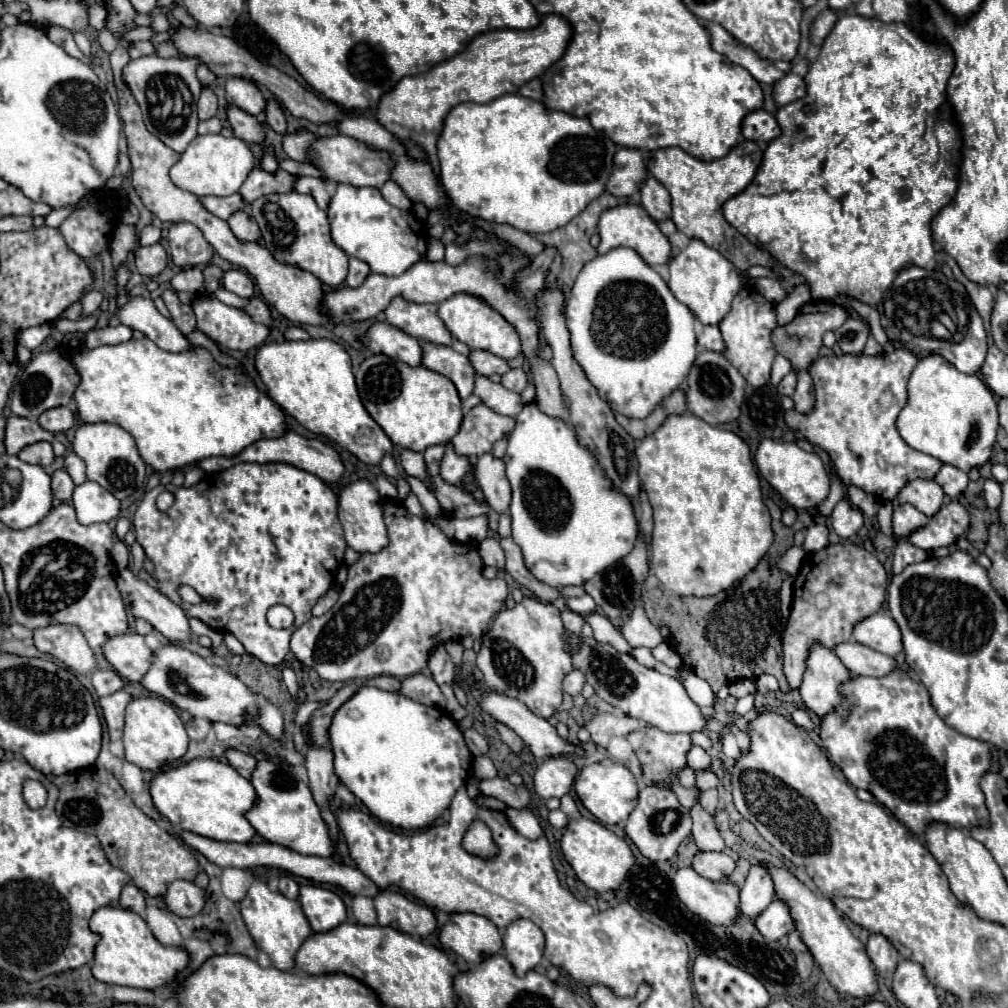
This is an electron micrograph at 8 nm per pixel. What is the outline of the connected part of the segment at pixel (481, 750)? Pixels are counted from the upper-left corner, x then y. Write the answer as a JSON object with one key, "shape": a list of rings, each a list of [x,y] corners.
{"shape":[[[465,729],[465,731],[463,731],[463,737],[465,737],[465,741],[467,741],[469,751],[471,751],[475,757],[487,753],[489,747],[487,747],[487,741],[485,741],[483,735],[479,735],[479,733],[473,731],[473,729]]]}

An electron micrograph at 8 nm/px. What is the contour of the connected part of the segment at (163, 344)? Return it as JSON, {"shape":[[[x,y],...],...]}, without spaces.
{"shape":[[[131,297],[127,305],[121,309],[121,313],[119,311],[118,317],[123,325],[141,331],[145,337],[149,337],[165,351],[183,353],[195,347],[183,333],[179,333],[171,319],[165,319],[157,311],[151,299]]]}

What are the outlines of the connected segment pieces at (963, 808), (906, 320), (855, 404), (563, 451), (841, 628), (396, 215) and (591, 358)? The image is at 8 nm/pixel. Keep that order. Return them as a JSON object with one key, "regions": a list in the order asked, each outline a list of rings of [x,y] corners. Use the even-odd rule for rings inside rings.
{"regions":[[[[893,669],[885,677],[855,675],[851,681],[839,685],[839,693],[841,703],[821,717],[821,735],[827,757],[843,771],[853,787],[873,793],[913,835],[923,835],[927,821],[943,821],[943,825],[951,825],[953,829],[971,829],[971,821],[973,825],[987,821],[987,805],[979,781],[991,767],[989,743],[965,737],[945,725],[919,681],[903,669]]],[[[907,267],[897,273],[893,285],[883,293],[877,311],[881,315],[881,325],[893,343],[901,343],[917,353],[937,353],[963,373],[977,373],[981,369],[987,355],[987,333],[959,281],[945,277],[935,269]]],[[[897,347],[893,353],[883,353],[877,357],[867,357],[863,353],[819,357],[813,361],[809,369],[815,383],[813,409],[809,413],[797,413],[795,409],[785,411],[785,423],[791,429],[799,431],[811,445],[823,449],[831,457],[843,485],[847,487],[855,485],[875,495],[881,501],[891,501],[897,497],[897,493],[907,481],[917,477],[933,479],[939,467],[943,465],[939,459],[911,449],[895,429],[895,419],[903,409],[903,405],[907,403],[907,379],[915,369],[915,365],[917,365],[917,357],[905,347]]],[[[535,403],[525,405],[515,417],[515,429],[511,431],[503,461],[513,489],[509,507],[513,539],[521,547],[525,565],[533,577],[557,591],[569,585],[583,585],[595,577],[595,573],[623,559],[633,549],[639,527],[629,499],[611,485],[595,457],[577,443],[577,437],[567,423],[541,413]]],[[[831,543],[803,559],[801,571],[793,581],[793,607],[783,641],[783,673],[791,689],[797,689],[801,683],[809,645],[819,641],[831,649],[837,643],[851,641],[853,625],[881,609],[885,591],[887,573],[883,565],[873,553],[855,543]],[[823,599],[827,601],[825,607]]],[[[337,185],[327,209],[333,241],[351,257],[363,259],[373,273],[401,275],[411,265],[421,261],[427,251],[423,225],[411,211],[401,211],[389,205],[375,187]]],[[[617,247],[589,261],[569,293],[565,317],[571,331],[575,359],[581,363],[589,381],[597,387],[599,395],[607,399],[611,409],[625,417],[647,417],[663,397],[681,385],[695,361],[697,341],[693,313],[673,297],[667,283],[633,249]]]]}

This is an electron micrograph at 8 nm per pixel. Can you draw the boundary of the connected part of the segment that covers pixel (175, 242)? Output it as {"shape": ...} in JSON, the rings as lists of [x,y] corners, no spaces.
{"shape":[[[173,223],[169,229],[169,251],[173,265],[177,267],[195,267],[207,265],[213,259],[213,249],[205,241],[199,227],[191,223]]]}

